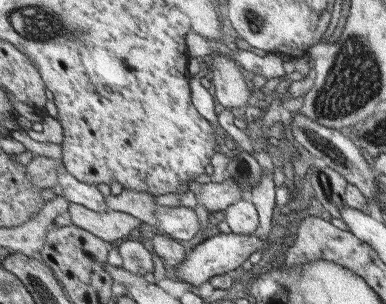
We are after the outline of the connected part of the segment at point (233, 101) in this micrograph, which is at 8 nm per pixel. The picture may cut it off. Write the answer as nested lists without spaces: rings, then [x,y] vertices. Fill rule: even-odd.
[[[214,52],[209,58],[208,64],[213,72],[210,83],[215,87],[214,95],[217,101],[224,108],[246,106],[250,101],[250,89],[246,83],[248,79],[244,75],[240,75],[244,72],[240,63],[226,54]]]

